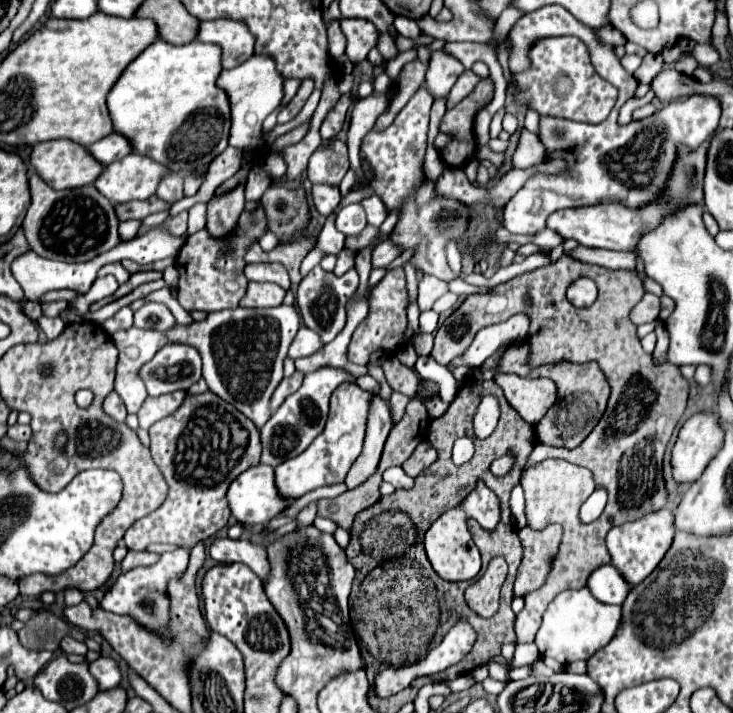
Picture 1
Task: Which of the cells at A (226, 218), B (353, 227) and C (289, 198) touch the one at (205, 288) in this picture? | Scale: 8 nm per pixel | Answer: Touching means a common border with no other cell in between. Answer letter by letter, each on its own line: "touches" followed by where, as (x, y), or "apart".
A: touches (227, 236)
B: apart
C: touches (265, 216)

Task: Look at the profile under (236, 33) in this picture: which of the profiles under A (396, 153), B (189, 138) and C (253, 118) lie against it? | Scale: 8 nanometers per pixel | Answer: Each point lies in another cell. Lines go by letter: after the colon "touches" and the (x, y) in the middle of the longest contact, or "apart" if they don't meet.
A: apart
B: touches (214, 44)
C: touches (239, 64)

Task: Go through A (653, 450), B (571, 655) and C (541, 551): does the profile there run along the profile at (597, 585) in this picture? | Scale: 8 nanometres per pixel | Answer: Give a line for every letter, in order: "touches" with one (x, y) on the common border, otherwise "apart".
A: touches (595, 569)
B: touches (598, 599)
C: apart

